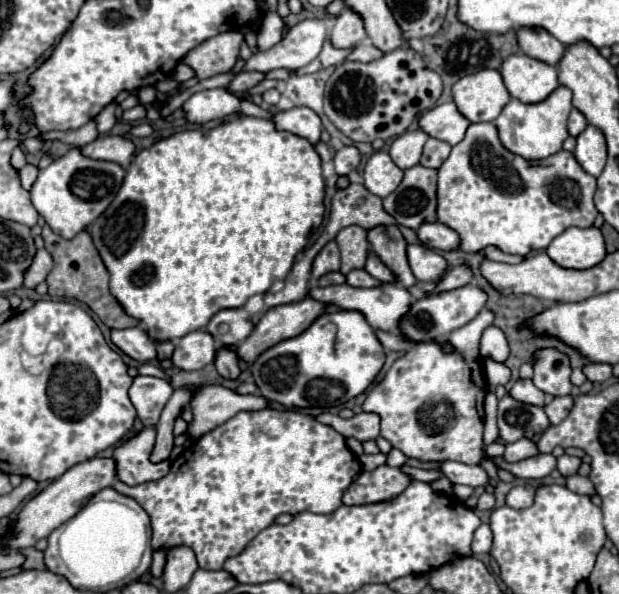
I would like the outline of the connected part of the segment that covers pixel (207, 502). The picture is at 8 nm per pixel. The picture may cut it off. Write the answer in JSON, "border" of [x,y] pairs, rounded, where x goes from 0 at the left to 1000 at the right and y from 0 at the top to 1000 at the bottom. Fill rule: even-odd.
{"border":[[[407,690],[407,694],[384,694],[381,700],[375,700],[372,707],[365,707],[362,714],[355,714],[352,721],[339,724],[336,731],[323,734],[320,741],[313,741],[275,785],[275,795],[252,808],[252,811],[233,811],[226,818],[207,818],[194,808],[184,811],[184,825],[191,825],[194,832],[207,835],[207,838],[216,838],[242,869],[246,875],[246,923],[249,926],[258,926],[258,923],[281,923],[281,919],[304,919],[313,926],[317,933],[317,943],[320,943],[320,953],[330,956],[330,960],[355,960],[359,949],[375,939],[375,936],[384,936],[397,916],[426,889],[433,889],[436,882],[443,882],[446,869],[452,865],[481,865],[481,862],[511,862],[511,865],[533,865],[540,862],[549,848],[553,848],[553,832],[562,825],[562,818],[572,811],[572,805],[585,795],[585,781],[578,778],[578,771],[572,768],[572,761],[559,751],[559,741],[553,731],[546,731],[536,717],[527,717],[527,714],[517,714],[507,700],[501,697],[488,697],[488,694],[475,694],[475,690]]]}

